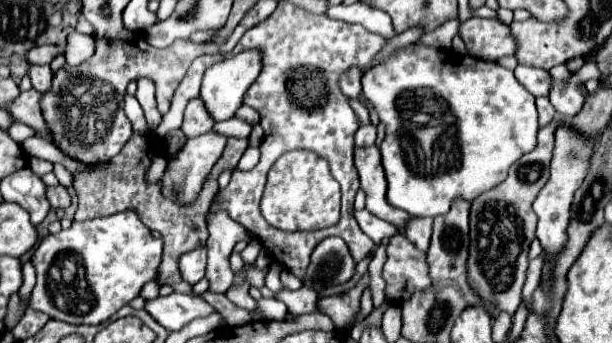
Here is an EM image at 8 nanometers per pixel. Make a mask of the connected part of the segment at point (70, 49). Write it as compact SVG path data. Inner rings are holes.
M72 31L66 39L66 49L64 49L64 55L66 55L66 63L70 65L80 65L84 63L90 55L94 53L94 39L92 35L84 35L84 33L78 33L78 31Z

